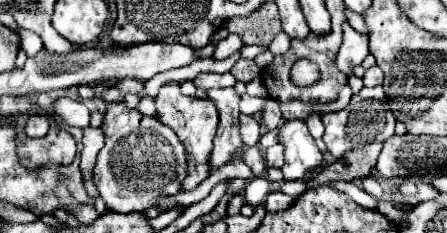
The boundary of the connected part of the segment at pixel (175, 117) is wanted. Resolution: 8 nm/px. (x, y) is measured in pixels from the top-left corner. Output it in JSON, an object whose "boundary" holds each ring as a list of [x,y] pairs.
{"boundary":[[[177,83],[165,85],[155,97],[155,103],[157,103],[155,117],[177,133],[177,137],[181,139],[187,151],[187,177],[183,181],[183,189],[195,189],[203,181],[203,165],[207,163],[209,153],[213,149],[213,137],[219,123],[217,107],[215,103],[211,103],[211,99],[197,99],[197,97],[183,95]]]}

